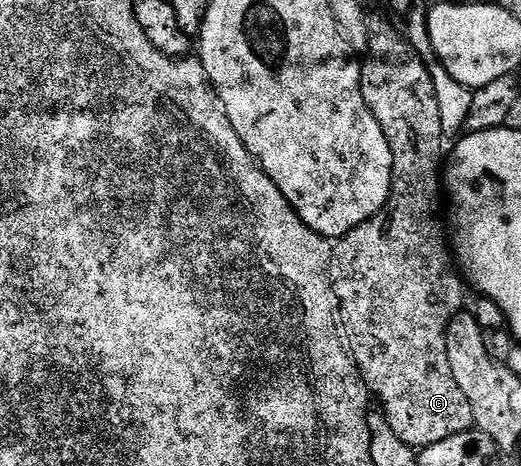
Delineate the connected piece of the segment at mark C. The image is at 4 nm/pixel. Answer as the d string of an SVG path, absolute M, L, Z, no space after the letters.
M373 17L370 22L370 44L366 51L366 57L360 68L360 91L366 100L366 108L370 108L374 120L378 120L378 124L390 144L392 194L384 205L384 209L379 210L370 220L366 220L335 243L332 251L330 281L338 303L338 314L342 319L342 334L346 339L348 353L356 361L356 366L364 378L364 384L368 387L371 397L375 401L376 398L380 401L381 407L379 406L379 409L382 411L384 419L390 424L390 428L394 428L394 433L398 436L398 440L402 440L402 444L413 448L423 448L438 444L450 436L458 436L462 432L473 429L474 426L474 412L470 408L470 400L466 400L462 388L458 388L458 380L454 380L454 372L450 372L450 356L446 356L448 326L455 320L456 315L465 309L464 286L466 290L465 279L462 277L461 271L454 261L453 251L450 249L450 238L446 233L445 223L444 226L440 223L440 190L442 194L442 167L446 162L446 146L444 150L446 135L442 132L442 119L438 117L438 100L428 65L418 56L412 43L401 31L399 34L384 18Z

